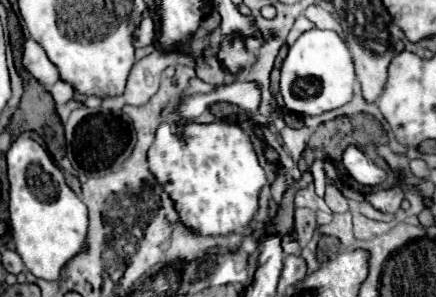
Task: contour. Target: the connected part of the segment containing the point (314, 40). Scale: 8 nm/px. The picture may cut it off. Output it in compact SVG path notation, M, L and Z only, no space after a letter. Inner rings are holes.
M310 29L298 37L282 63L280 93L286 109L298 115L320 115L346 105L352 99L354 81L354 59L338 33Z

